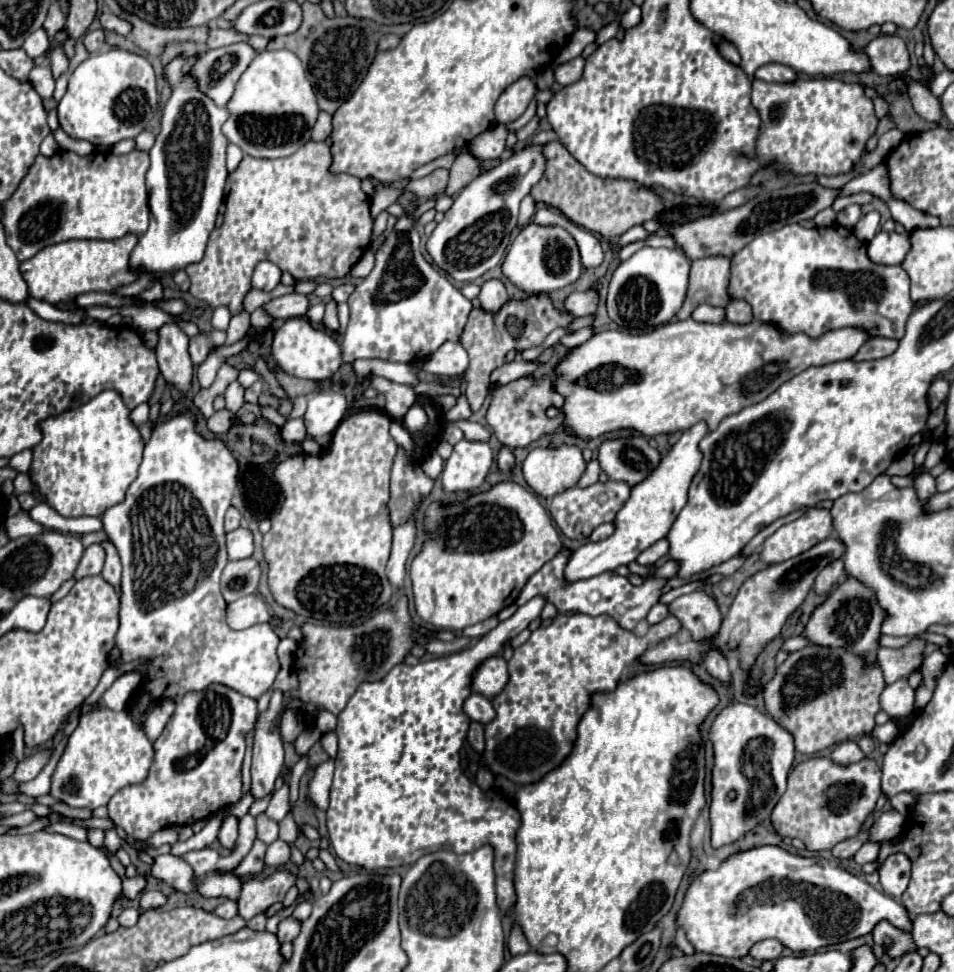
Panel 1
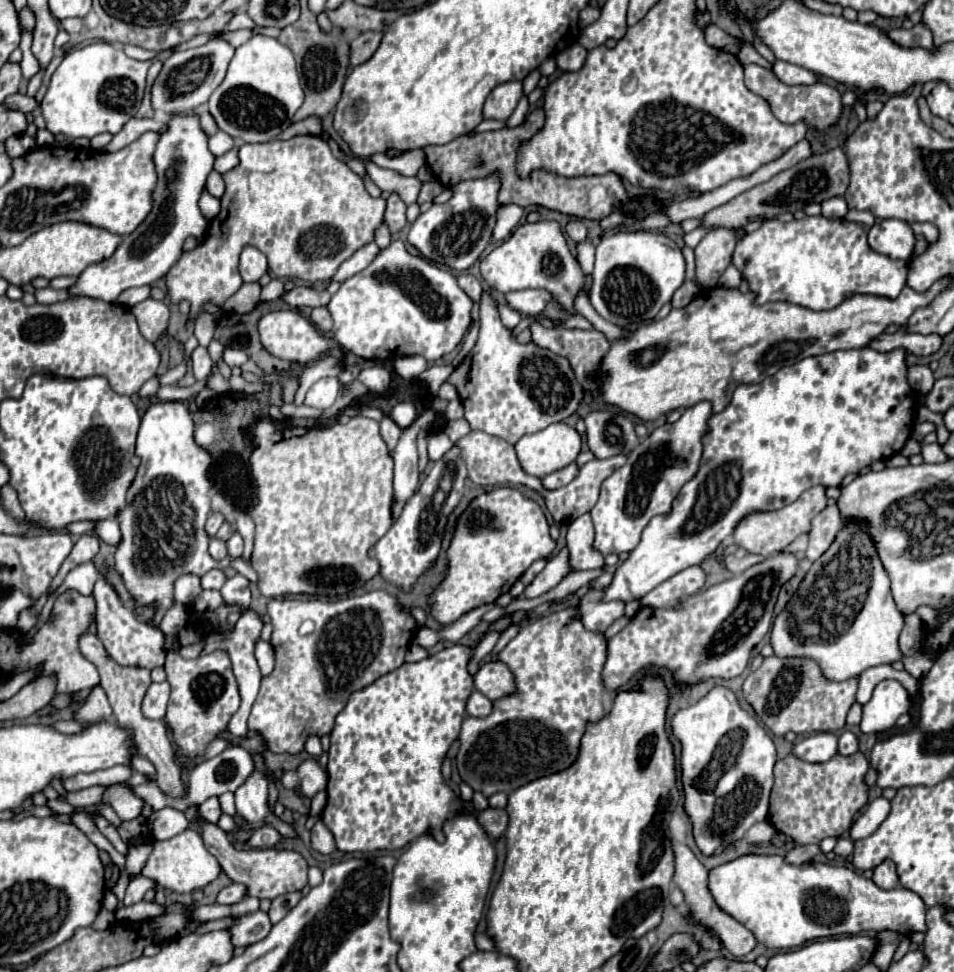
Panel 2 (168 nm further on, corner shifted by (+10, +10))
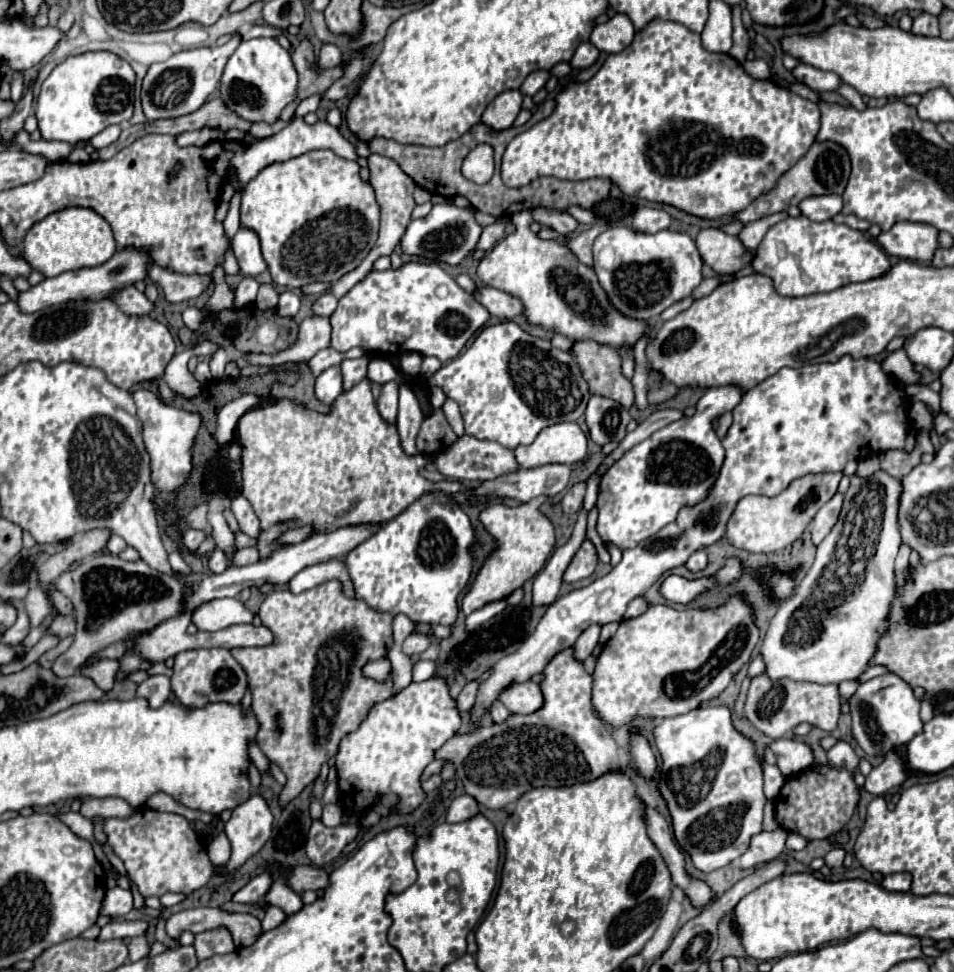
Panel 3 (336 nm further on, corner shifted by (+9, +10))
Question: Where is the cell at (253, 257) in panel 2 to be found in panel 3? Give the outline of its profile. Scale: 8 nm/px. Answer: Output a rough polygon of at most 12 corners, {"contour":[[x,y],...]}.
{"contour":[[241,227],[233,251],[243,275],[267,269],[255,231]]}

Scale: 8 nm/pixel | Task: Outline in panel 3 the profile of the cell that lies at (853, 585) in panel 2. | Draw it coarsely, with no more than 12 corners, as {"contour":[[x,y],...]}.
{"contour":[[851,477],[761,645],[771,679],[859,679],[889,631],[899,479]]}

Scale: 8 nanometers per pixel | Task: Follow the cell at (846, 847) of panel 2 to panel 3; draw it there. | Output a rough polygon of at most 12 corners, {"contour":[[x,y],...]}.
{"contour":[[833,847],[825,855],[827,867],[841,867],[845,859],[843,847]]}

